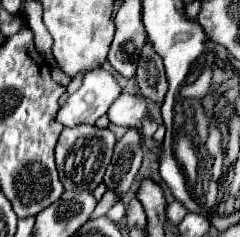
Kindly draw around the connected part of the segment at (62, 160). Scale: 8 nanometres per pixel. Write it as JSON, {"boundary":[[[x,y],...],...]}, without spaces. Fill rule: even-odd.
{"boundary":[[[76,125],[72,129],[64,129],[60,133],[56,145],[56,167],[60,173],[60,181],[66,191],[94,191],[96,185],[102,181],[104,171],[110,163],[112,149],[116,137],[110,129],[100,129],[96,125]]]}

